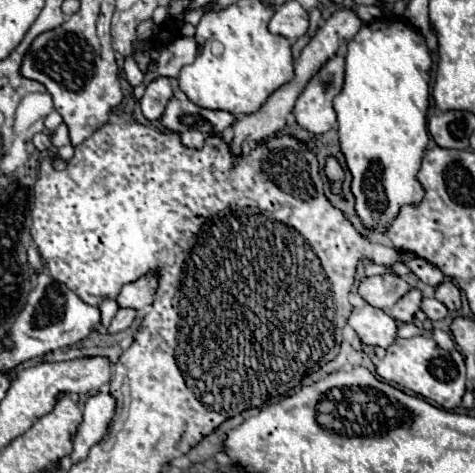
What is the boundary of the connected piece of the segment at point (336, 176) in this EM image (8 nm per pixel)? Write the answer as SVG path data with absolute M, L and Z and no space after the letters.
M328 157L328 159L326 159L324 173L326 173L328 181L330 181L330 189L332 189L332 193L336 193L336 195L342 195L344 171L342 171L342 167L340 167L340 163L338 163L338 159L336 159L336 157Z

